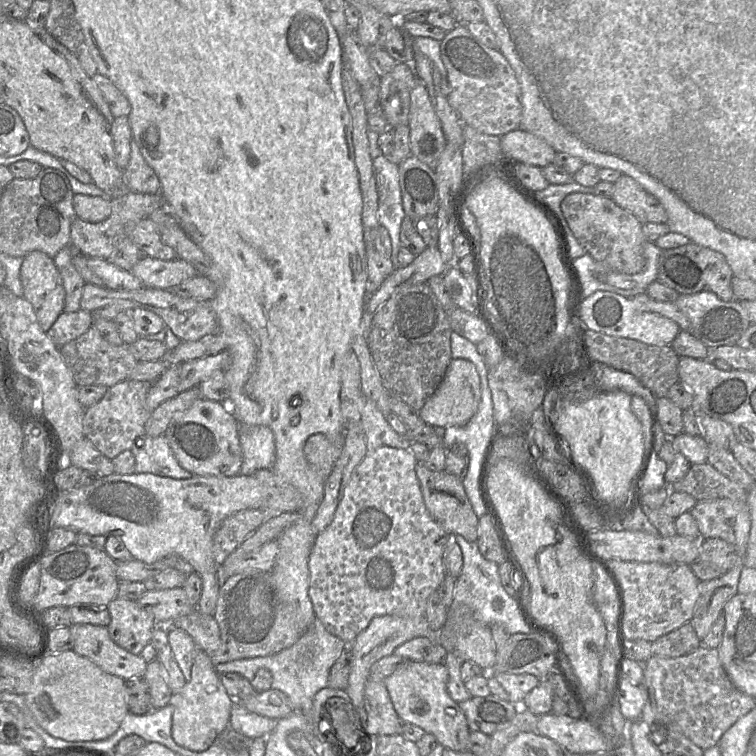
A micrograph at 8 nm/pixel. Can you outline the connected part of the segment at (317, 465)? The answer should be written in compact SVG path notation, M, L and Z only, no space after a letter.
M324 434L311 435L303 451L307 462L325 479L331 474L342 453Z

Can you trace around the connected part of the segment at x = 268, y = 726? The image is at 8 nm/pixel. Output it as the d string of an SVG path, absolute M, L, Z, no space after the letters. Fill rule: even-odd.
M235 700L228 725L244 736L256 739L268 736L275 729L277 720L252 713Z

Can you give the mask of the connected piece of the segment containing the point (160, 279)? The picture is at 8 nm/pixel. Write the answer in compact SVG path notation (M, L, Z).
M143 256L131 269L144 287L169 290L198 274L189 262L176 258L165 261Z

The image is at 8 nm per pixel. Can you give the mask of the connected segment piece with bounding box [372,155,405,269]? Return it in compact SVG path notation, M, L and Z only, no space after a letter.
M384 155L372 159L372 163L378 192L378 222L390 236L392 246L390 260L395 265L395 269L402 268L397 261L397 254L402 247L400 228L405 213L399 185L398 165L389 162Z

